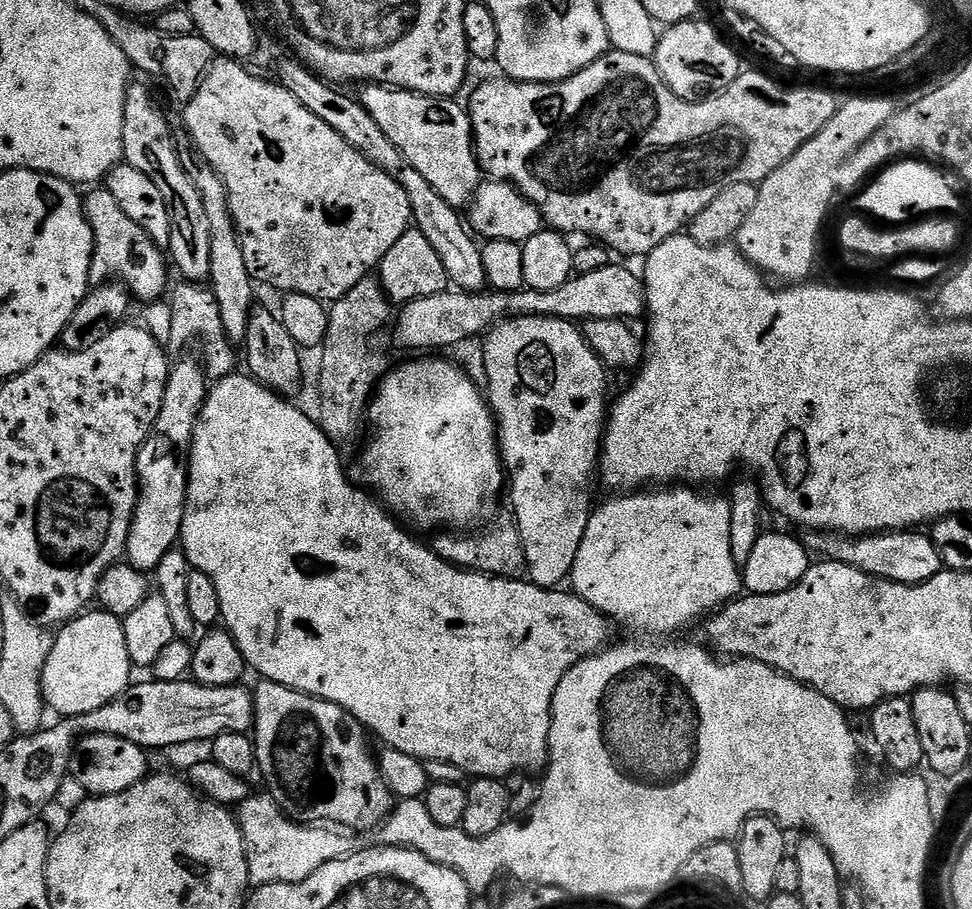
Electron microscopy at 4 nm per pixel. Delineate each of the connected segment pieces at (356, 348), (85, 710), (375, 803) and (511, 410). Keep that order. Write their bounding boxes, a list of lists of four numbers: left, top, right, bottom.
[[318,278,393,446],[40,610,134,717],[254,679,394,833],[484,316,610,590]]

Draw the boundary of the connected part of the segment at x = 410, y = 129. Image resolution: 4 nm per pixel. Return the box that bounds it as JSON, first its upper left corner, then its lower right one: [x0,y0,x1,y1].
[358,83,482,210]

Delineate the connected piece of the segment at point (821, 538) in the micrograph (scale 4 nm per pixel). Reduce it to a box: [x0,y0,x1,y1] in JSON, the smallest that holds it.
[806,530,945,584]

